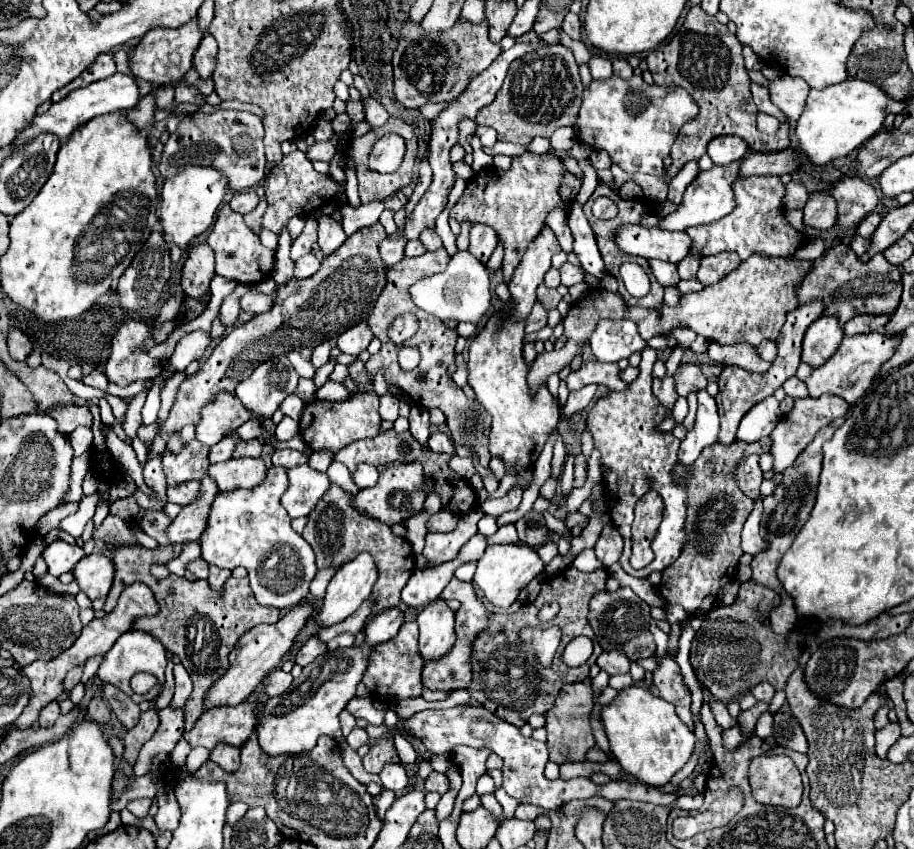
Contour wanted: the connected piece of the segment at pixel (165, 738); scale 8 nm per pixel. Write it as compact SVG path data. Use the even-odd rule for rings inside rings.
M161 709L161 725L157 733L143 745L139 761L135 765L135 775L141 777L151 771L152 760L157 753L171 753L177 741L183 737L183 709Z

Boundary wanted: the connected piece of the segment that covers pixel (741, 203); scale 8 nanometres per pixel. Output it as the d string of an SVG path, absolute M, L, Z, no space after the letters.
M749 177L749 179L737 179L733 183L735 193L735 209L709 225L689 227L685 233L691 237L691 251L689 255L709 257L717 255L721 251L737 251L739 257L745 261L753 253L761 257L789 257L801 243L803 235L797 233L783 215L781 197L785 193L785 185L777 177Z

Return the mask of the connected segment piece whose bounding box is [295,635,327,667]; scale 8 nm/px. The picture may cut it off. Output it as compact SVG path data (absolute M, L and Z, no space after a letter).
M313 635L311 639L307 639L305 643L303 643L303 647L297 651L297 657L295 657L295 663L299 663L299 665L309 665L311 661L315 661L321 653L325 653L327 651L327 645L323 645L321 641L319 641L319 637L317 635Z

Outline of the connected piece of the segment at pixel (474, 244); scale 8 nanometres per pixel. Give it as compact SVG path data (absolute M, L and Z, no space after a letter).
M473 225L469 251L479 261L487 261L491 257L491 253L493 253L495 245L497 245L497 233L493 233L493 229L489 225Z

